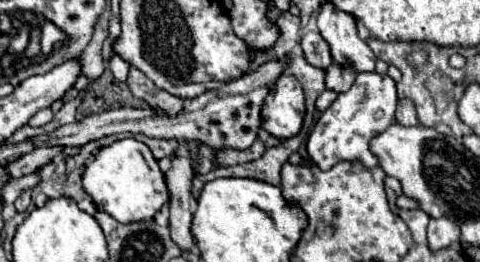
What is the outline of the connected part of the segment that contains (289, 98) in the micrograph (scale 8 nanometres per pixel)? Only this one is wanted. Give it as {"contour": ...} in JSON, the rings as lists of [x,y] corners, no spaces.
{"contour":[[[281,74],[263,102],[261,126],[279,140],[291,138],[301,130],[305,98],[295,76]]]}

